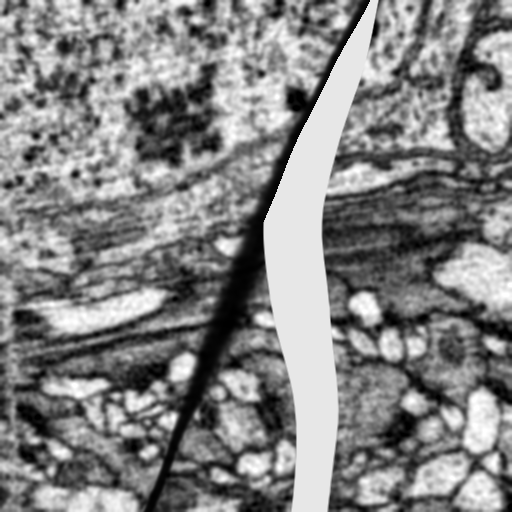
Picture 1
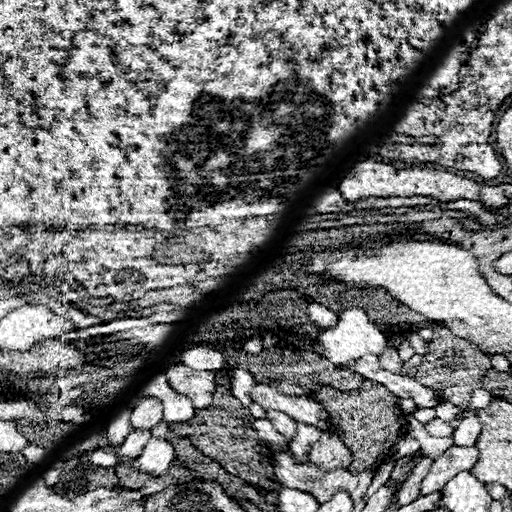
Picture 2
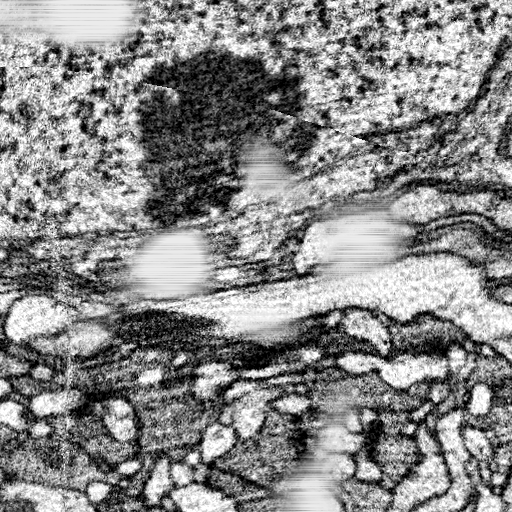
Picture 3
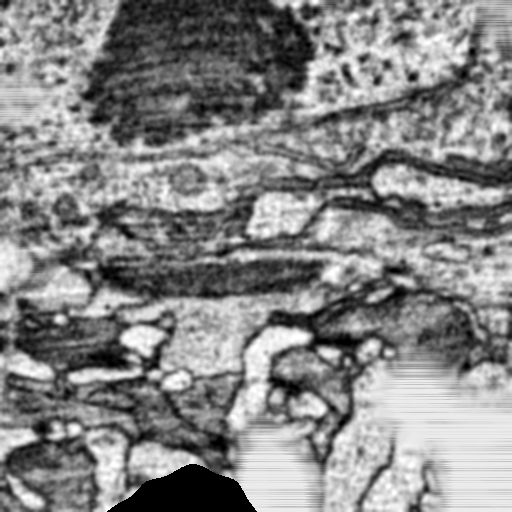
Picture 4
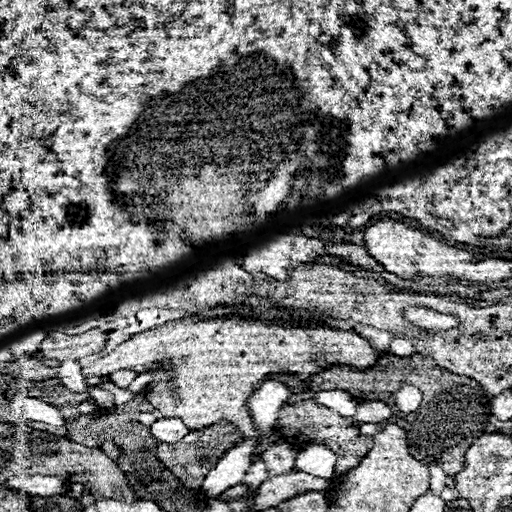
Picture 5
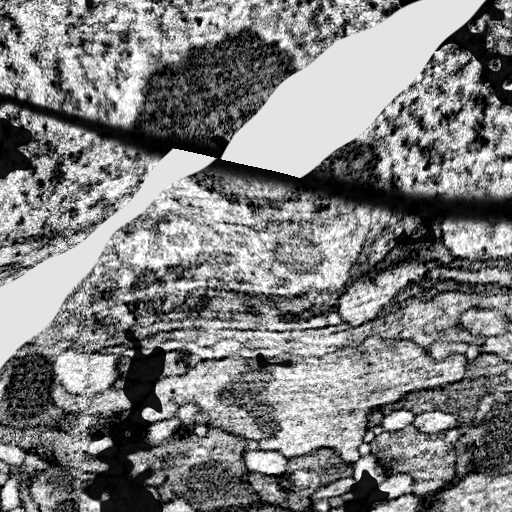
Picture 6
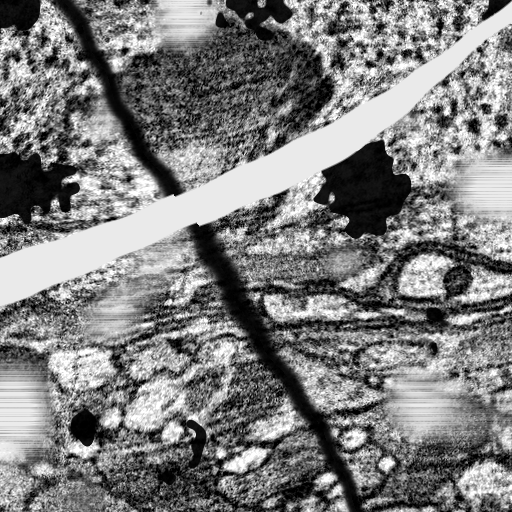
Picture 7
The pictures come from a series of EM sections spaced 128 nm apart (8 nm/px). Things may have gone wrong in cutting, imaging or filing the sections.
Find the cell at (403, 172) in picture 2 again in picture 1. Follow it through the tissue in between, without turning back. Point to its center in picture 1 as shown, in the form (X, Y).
(362, 178)

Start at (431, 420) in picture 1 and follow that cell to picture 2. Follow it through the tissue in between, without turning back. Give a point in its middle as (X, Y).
(437, 428)

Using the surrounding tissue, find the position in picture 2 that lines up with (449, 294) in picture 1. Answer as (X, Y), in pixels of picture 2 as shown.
(448, 307)

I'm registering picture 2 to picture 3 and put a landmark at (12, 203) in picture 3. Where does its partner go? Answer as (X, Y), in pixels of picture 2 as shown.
(32, 186)

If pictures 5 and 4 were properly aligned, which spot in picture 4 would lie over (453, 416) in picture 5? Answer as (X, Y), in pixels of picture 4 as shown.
(437, 350)

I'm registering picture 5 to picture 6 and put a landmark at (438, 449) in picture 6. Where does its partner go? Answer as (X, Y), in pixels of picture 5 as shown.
(357, 441)

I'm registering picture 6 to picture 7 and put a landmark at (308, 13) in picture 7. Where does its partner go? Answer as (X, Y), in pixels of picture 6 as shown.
(299, 21)

